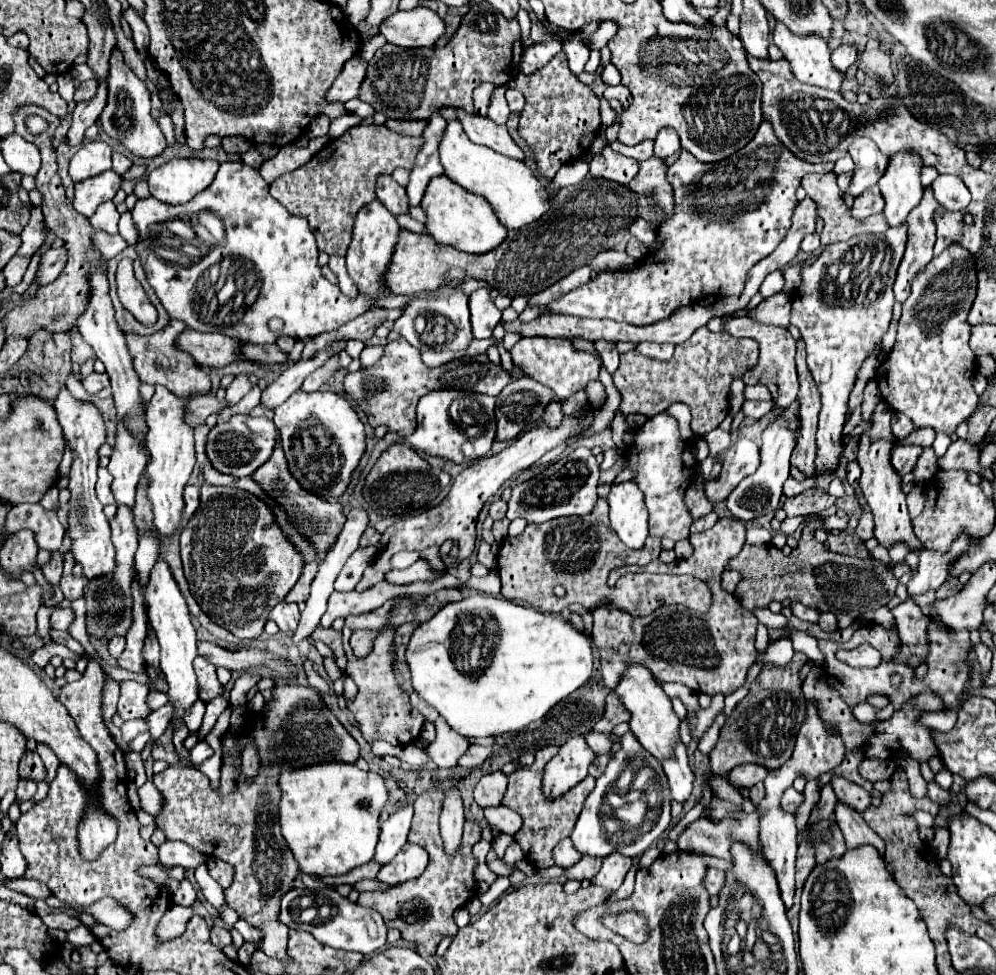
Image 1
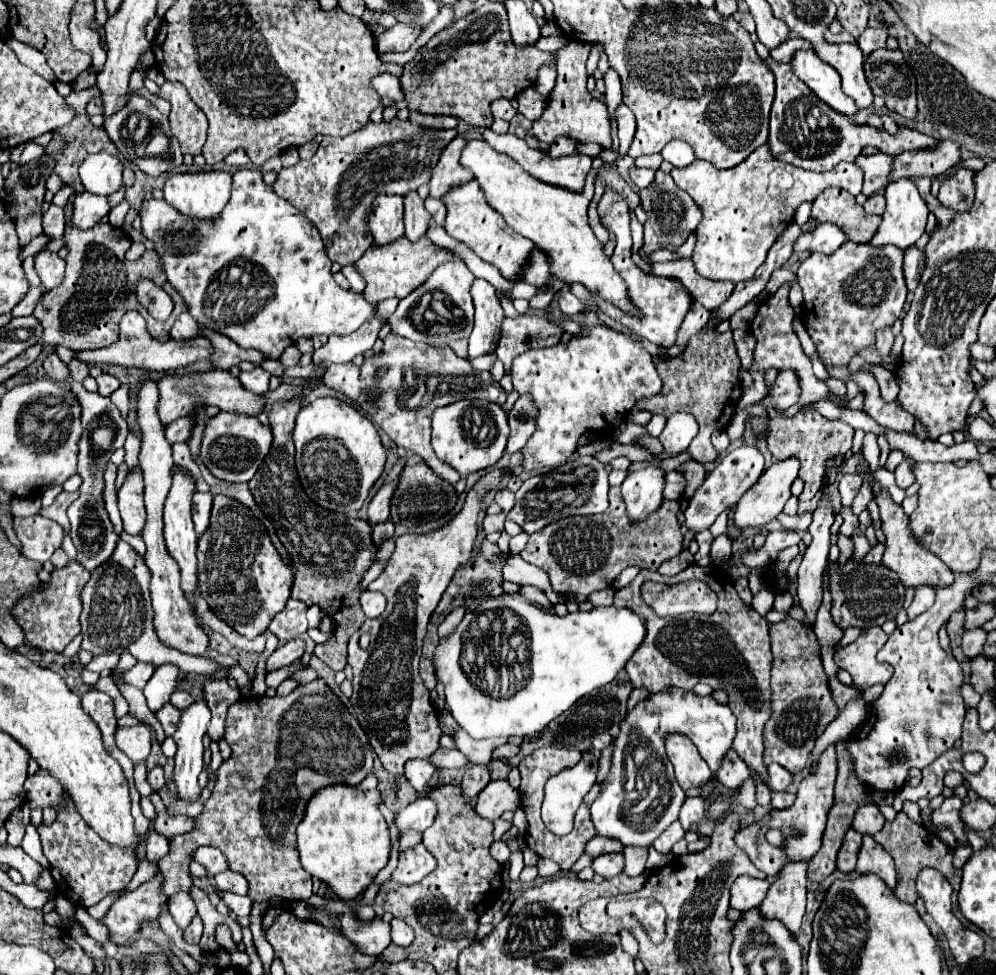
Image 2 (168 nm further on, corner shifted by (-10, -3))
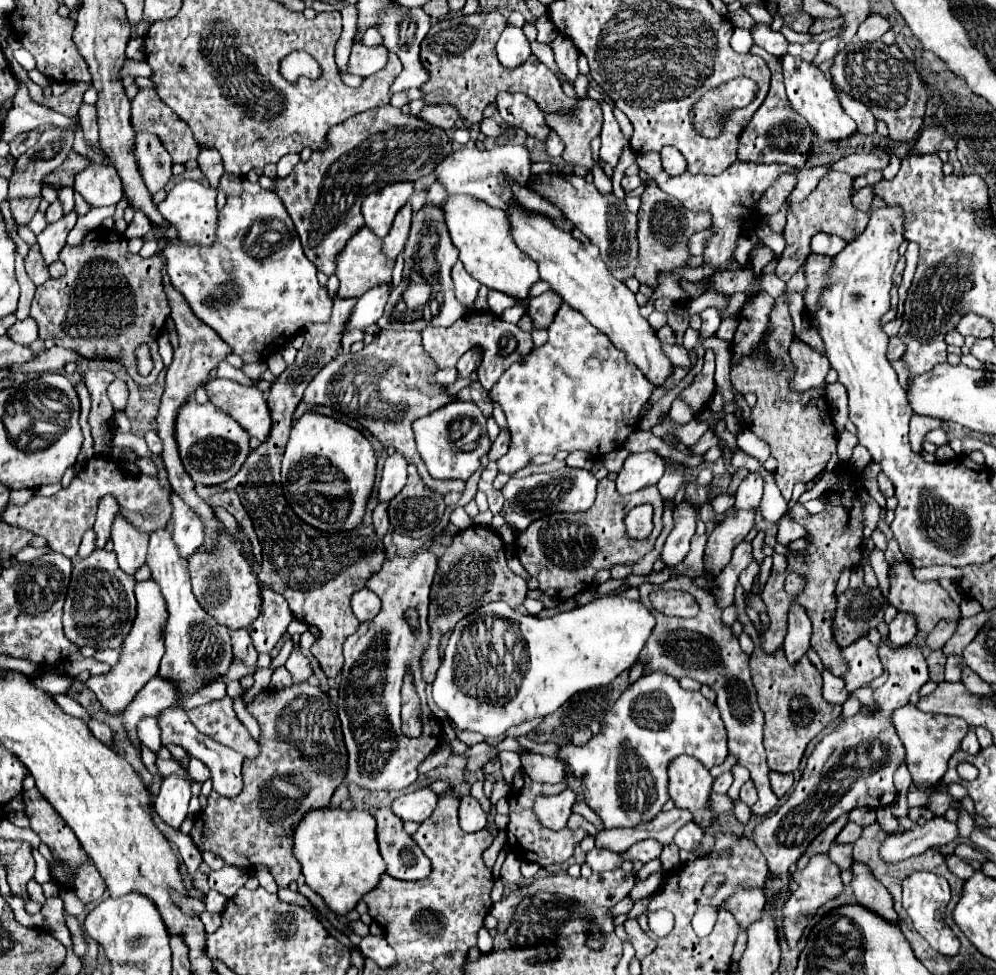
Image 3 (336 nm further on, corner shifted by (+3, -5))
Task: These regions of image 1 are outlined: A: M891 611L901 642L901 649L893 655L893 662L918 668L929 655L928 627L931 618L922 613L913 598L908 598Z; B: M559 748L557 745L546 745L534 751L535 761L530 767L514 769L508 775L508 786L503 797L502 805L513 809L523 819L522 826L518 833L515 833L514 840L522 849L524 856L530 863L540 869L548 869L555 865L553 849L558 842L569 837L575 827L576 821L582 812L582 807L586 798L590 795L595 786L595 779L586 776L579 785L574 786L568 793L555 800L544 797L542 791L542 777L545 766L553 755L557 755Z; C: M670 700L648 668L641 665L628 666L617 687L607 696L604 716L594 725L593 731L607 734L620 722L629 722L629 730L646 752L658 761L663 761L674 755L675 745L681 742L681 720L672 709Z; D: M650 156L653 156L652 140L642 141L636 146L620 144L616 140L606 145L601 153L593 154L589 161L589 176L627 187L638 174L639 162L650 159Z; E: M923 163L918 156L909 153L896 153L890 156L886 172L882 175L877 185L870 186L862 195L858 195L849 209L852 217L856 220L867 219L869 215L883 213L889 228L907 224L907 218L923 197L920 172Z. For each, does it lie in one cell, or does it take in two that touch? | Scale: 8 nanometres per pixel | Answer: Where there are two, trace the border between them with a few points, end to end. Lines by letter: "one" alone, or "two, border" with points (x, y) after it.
A: one
B: one
C: two, border (613, 691), (630, 713), (630, 721)
D: two, border (608, 146), (618, 153), (639, 161)
E: two, border (877, 185), (884, 202), (883, 212)

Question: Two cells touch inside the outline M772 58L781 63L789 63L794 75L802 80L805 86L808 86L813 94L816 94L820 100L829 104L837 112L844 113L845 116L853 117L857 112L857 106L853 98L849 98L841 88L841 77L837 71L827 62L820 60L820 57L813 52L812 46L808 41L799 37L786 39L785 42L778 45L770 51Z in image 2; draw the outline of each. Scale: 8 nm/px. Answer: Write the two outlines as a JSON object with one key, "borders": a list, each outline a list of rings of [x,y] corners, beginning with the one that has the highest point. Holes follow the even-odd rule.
{"borders":[[[[799,37],[786,39],[785,42],[778,45],[776,48],[770,51],[772,58],[781,63],[789,63],[791,61],[792,55],[798,50],[808,50],[812,49],[812,46],[808,41],[803,40]]],[[[813,49],[798,50],[789,62],[794,75],[808,86],[820,100],[829,104],[837,112],[853,117],[857,106],[853,98],[849,98],[841,88],[841,77],[827,62],[813,52]]]]}

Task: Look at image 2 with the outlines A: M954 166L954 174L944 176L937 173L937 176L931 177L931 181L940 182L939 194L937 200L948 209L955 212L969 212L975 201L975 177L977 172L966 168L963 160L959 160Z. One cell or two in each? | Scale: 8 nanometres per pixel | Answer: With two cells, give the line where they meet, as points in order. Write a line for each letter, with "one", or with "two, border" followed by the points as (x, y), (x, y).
A: one

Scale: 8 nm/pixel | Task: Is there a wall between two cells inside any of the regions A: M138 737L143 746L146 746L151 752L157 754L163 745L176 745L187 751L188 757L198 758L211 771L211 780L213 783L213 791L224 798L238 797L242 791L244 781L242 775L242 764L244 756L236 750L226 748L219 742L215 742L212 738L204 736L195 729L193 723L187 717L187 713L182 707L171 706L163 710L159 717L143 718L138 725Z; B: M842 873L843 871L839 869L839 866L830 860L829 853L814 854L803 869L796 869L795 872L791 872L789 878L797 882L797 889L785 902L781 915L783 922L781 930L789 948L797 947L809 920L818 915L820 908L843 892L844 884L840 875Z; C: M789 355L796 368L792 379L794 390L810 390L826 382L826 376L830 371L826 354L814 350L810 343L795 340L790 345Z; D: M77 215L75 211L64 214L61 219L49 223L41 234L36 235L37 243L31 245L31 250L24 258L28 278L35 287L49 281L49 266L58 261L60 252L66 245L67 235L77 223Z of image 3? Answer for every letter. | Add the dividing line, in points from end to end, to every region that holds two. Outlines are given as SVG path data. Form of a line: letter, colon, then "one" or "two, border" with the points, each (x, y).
A: two, border (157, 717), (156, 719), (161, 731), (161, 742), (163, 744)
B: one
C: one
D: two, border (38, 242), (40, 256), (48, 267)

